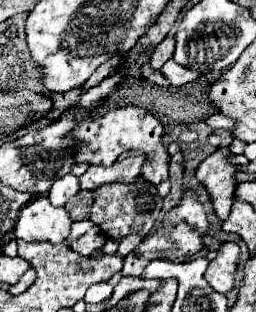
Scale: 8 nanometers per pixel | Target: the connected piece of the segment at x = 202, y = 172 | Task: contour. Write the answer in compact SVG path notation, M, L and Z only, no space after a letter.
M219 147L215 153L211 153L197 169L195 177L207 187L215 211L219 219L227 219L231 205L233 205L233 195L235 195L235 179L233 175L237 173L237 163L229 161L231 151L227 147Z

